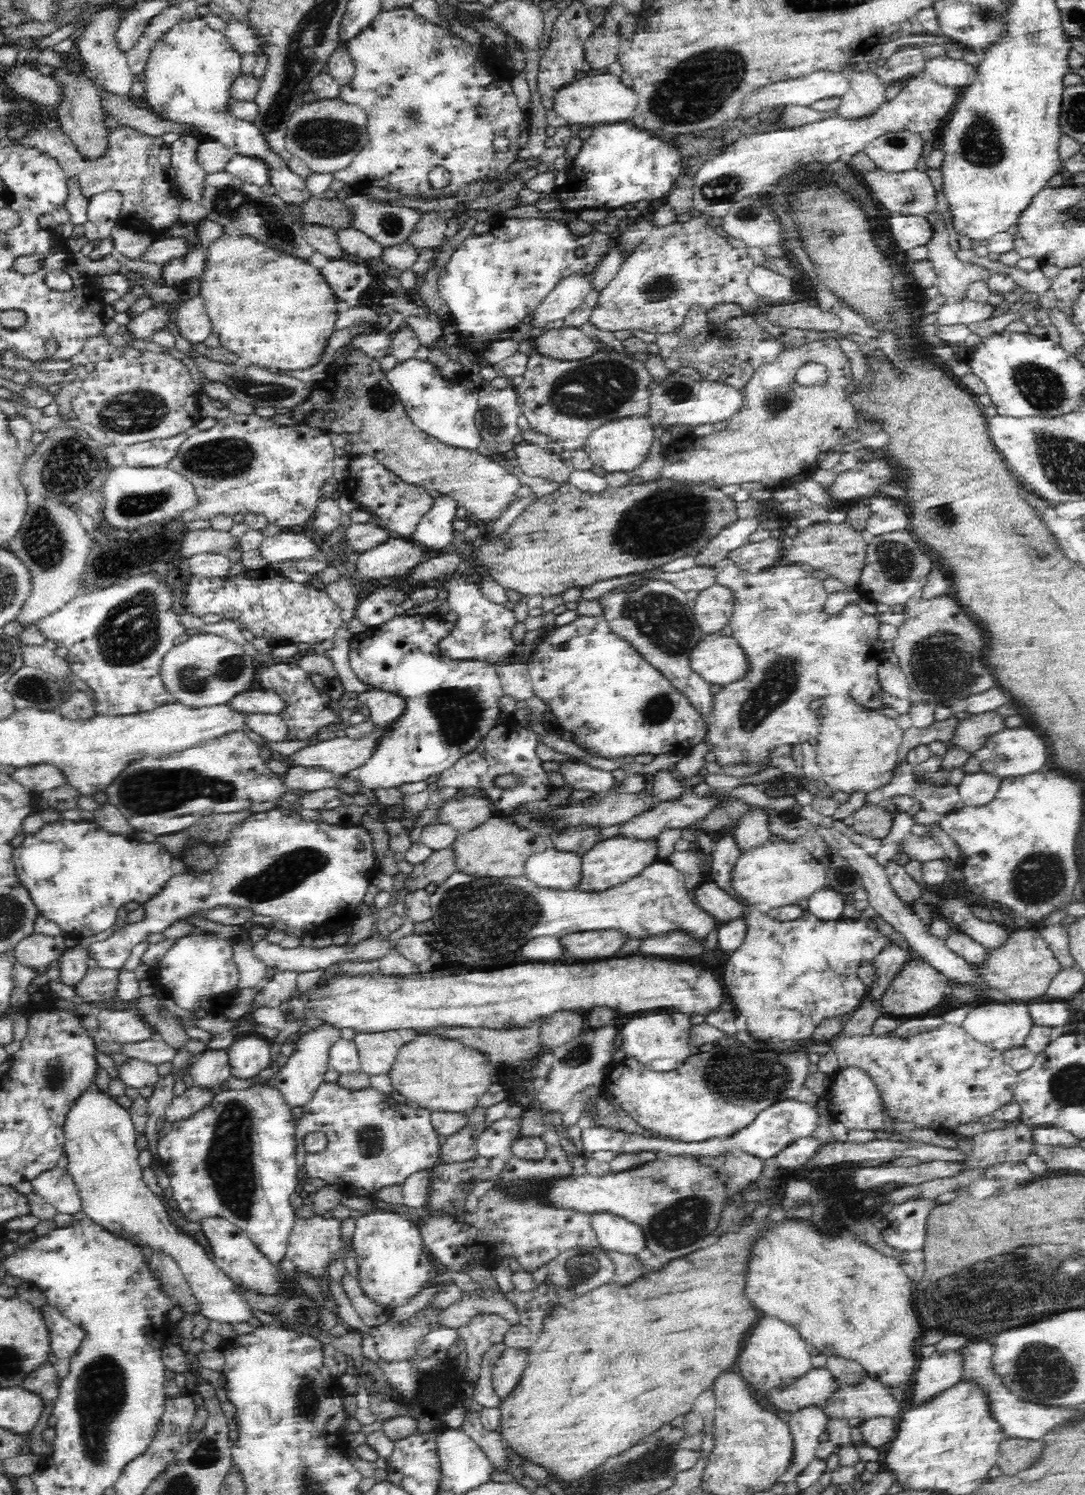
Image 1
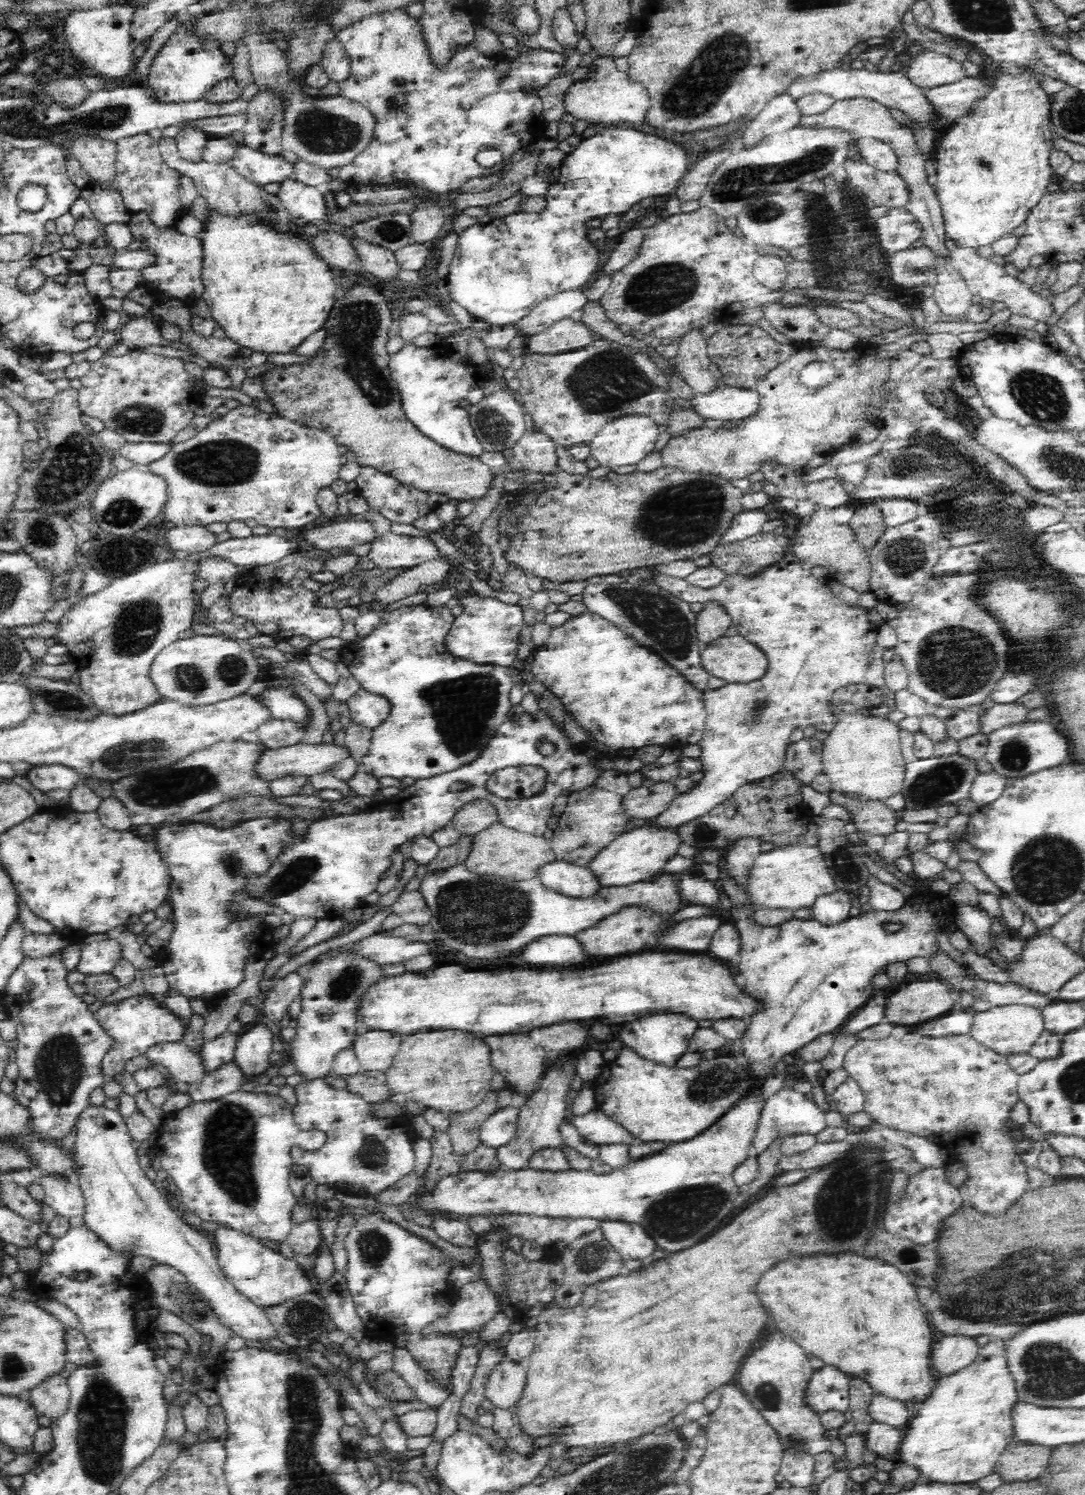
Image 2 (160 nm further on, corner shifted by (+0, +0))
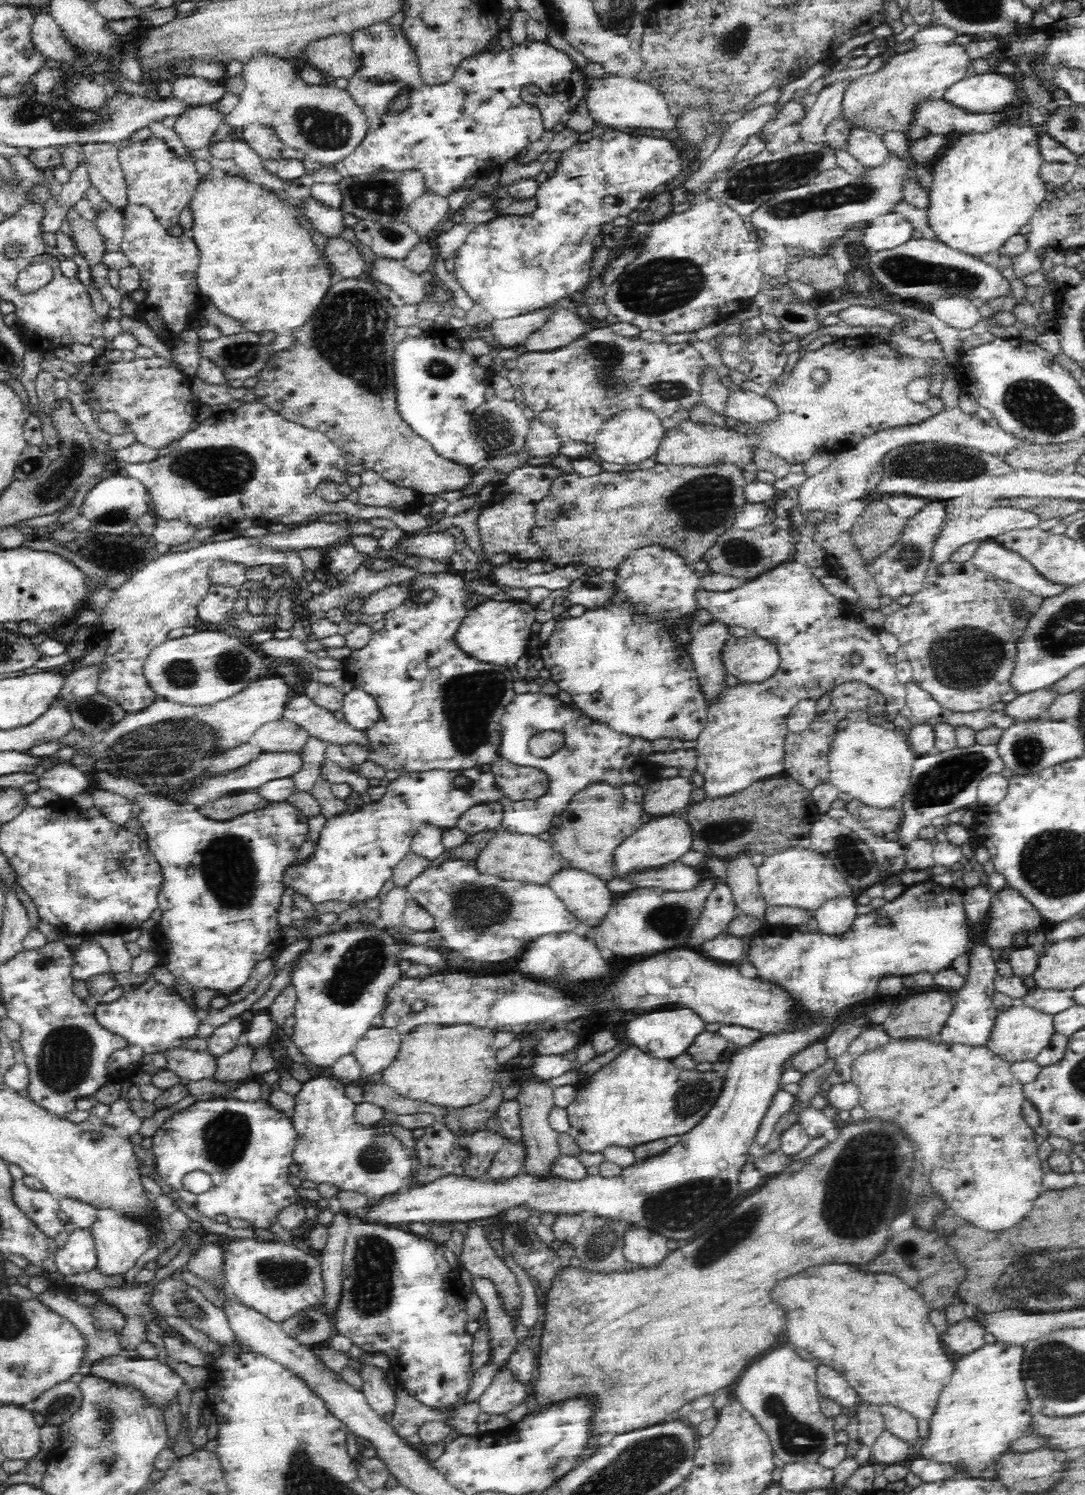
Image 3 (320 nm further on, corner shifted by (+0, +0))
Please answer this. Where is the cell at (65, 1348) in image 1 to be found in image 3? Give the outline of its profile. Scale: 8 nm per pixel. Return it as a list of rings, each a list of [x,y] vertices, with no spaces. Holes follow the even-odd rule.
[[[121,1355],[107,1356],[103,1359],[95,1360],[91,1364],[89,1372],[92,1375],[113,1380],[116,1383],[134,1385],[137,1389],[145,1392],[146,1399],[152,1401],[154,1405],[162,1407],[162,1409],[167,1408],[168,1402],[177,1398],[178,1390],[184,1384],[184,1380],[179,1375],[168,1367],[168,1365],[161,1363],[157,1358],[130,1358]]]

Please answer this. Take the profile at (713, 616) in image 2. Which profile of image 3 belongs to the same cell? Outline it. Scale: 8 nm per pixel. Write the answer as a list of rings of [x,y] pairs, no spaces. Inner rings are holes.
[[[714,619],[713,622],[708,622],[696,630],[686,648],[698,673],[698,680],[708,706],[722,694],[722,689],[726,688],[726,674],[719,657],[729,637],[728,629],[729,626],[724,622]]]

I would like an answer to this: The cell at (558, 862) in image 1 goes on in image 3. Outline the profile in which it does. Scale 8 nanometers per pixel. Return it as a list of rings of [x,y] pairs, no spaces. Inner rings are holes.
[[[563,868],[549,878],[549,887],[582,921],[583,928],[598,924],[609,911],[611,892],[607,880],[582,869]]]

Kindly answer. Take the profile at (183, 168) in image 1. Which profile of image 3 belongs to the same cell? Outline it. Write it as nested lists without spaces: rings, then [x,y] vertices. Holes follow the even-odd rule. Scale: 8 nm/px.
[[[211,105],[193,106],[176,120],[173,129],[190,152],[208,148],[214,132],[222,124],[221,116]]]

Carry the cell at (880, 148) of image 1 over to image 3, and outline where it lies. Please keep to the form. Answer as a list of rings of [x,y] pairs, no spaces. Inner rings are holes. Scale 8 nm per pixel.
[[[864,128],[851,129],[847,151],[868,168],[882,166],[889,156],[884,141],[875,132]]]

